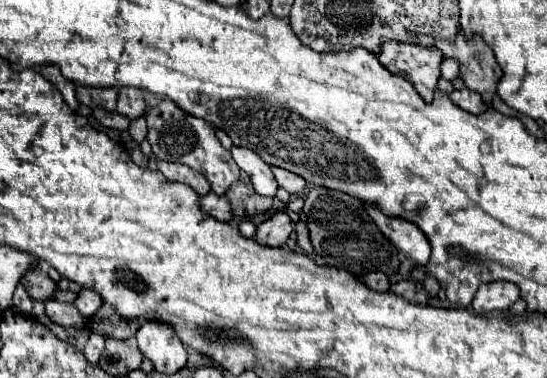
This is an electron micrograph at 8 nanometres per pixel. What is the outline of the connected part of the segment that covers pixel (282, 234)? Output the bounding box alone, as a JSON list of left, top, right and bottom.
[257,210,293,246]

